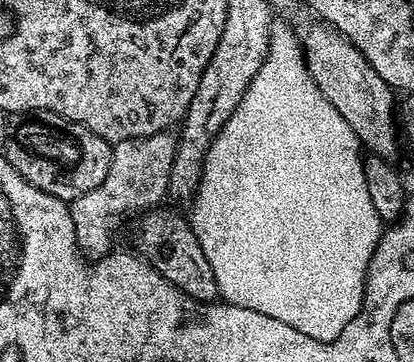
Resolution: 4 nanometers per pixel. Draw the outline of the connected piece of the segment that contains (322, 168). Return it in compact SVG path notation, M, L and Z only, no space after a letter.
M275 22L270 29L270 44L264 65L260 65L260 71L256 77L252 77L252 85L248 85L240 105L236 105L232 117L222 126L202 161L202 176L198 181L198 190L192 196L194 208L188 214L190 228L200 241L200 249L204 249L204 257L208 257L208 265L212 265L219 296L237 307L256 309L256 313L264 313L264 317L276 317L276 321L284 321L284 325L292 325L292 329L300 329L300 333L308 337L331 343L360 309L366 270L384 230L382 218L372 205L372 197L368 197L363 158L364 148L356 133L352 133L352 125L344 121L340 113L336 113L336 105L332 105L332 101L320 93L316 81L308 73L299 36L294 36L288 24Z

